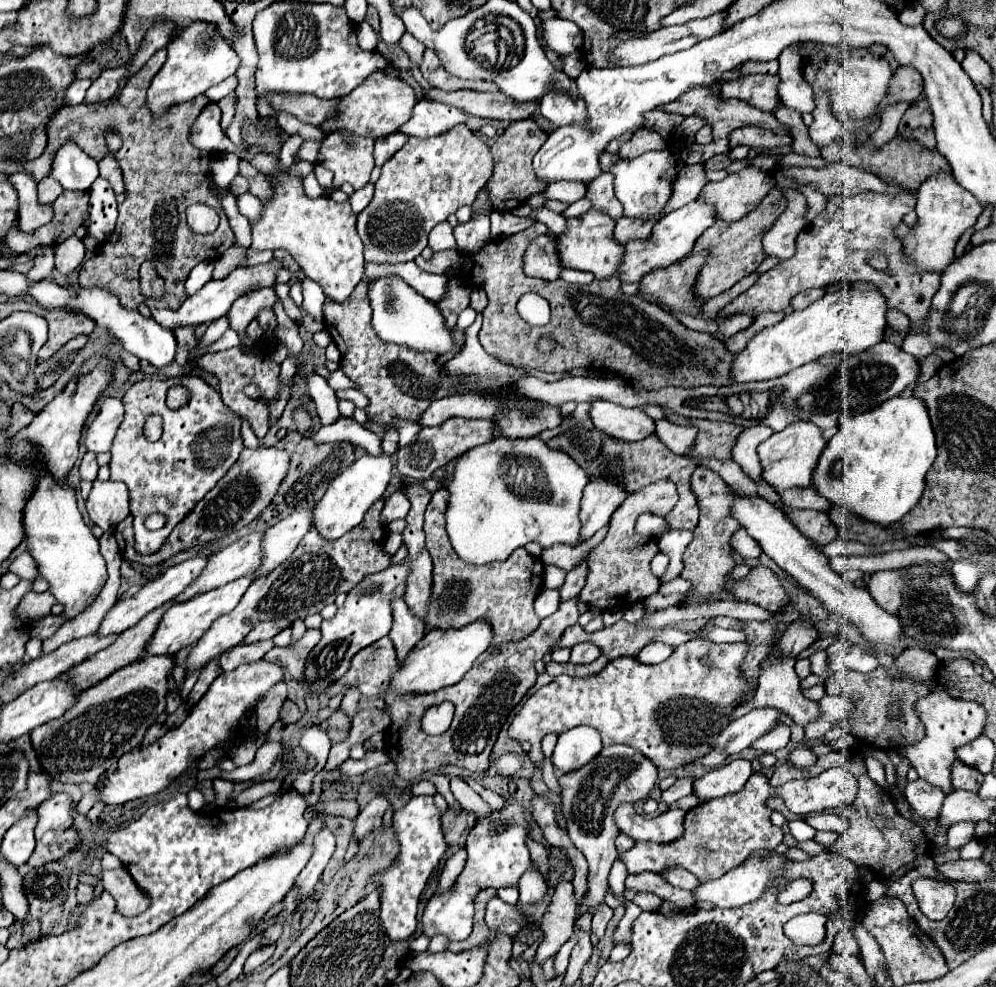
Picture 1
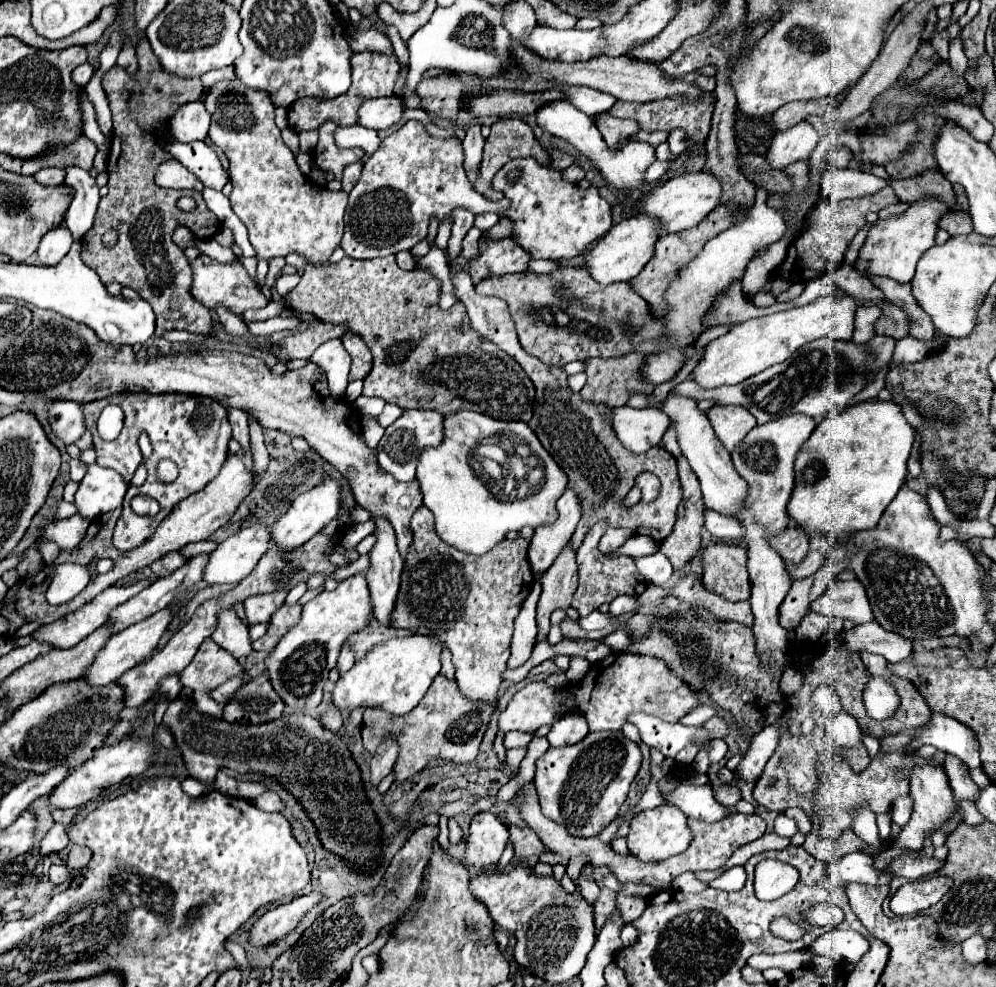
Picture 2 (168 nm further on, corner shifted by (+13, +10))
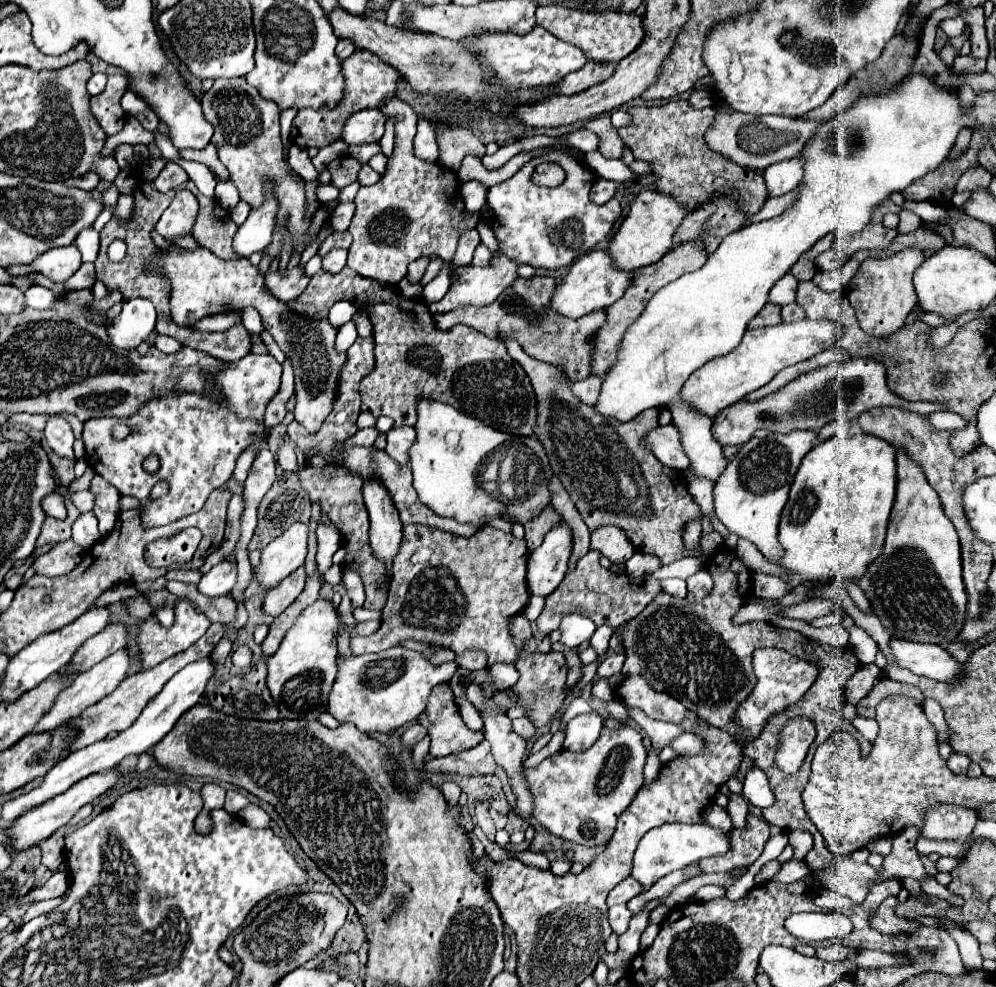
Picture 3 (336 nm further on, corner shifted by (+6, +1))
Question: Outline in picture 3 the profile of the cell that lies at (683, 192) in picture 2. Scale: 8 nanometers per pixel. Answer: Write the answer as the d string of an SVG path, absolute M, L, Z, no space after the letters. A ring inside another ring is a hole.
M645 189L637 193L637 197L633 197L631 211L627 219L621 223L621 229L615 233L607 251L611 251L617 267L623 271L631 271L631 269L639 269L649 263L655 263L673 247L673 237L687 215L689 215L689 209L685 203L675 201L671 195Z

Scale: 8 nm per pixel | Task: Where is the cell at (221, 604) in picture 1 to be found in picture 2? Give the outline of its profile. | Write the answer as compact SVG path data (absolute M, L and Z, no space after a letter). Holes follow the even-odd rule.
M164 608L164 610L156 612L154 616L142 620L142 622L136 622L136 624L128 626L126 630L110 636L108 642L106 642L106 646L98 652L98 658L94 658L94 662L88 666L88 670L82 674L82 678L90 686L106 686L106 684L112 684L120 674L124 674L126 670L134 668L136 664L140 664L144 658L148 658L152 654L152 650L158 646L162 634L166 632L170 620L172 620L172 614L170 614L170 610Z

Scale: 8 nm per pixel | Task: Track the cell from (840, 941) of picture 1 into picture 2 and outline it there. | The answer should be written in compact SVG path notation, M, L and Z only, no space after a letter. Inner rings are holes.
M834 928L822 934L810 946L814 954L826 956L836 964L842 964L842 962L856 964L868 952L868 948L870 944L864 936L860 936L854 930L840 930L840 928Z

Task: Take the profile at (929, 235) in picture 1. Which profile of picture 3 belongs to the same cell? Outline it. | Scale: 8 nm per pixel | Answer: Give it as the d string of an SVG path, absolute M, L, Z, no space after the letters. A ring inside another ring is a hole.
M907 247L887 259L869 257L861 263L859 271L855 273L855 277L849 283L847 299L855 307L859 325L865 333L875 335L875 337L885 337L905 325L907 315L917 305L917 293L913 287L913 273L923 261L925 261L923 249Z

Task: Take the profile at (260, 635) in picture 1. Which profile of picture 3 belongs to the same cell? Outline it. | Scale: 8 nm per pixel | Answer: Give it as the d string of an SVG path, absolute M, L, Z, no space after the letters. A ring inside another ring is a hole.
M299 567L287 579L283 579L275 589L269 589L263 599L263 613L277 617L281 615L303 591L305 587L305 567Z

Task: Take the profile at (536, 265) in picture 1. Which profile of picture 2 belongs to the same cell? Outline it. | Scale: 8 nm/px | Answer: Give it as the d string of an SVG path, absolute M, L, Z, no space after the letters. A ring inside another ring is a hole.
M486 234L480 238L480 252L470 260L472 282L478 284L490 276L504 276L528 270L530 256L512 238L492 240Z

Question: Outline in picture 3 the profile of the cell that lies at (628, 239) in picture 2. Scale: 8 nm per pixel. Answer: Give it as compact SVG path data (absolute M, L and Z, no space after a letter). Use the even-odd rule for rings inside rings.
M603 249L589 251L587 255L583 255L581 259L577 259L571 265L571 271L563 277L563 281L559 283L559 287L551 299L551 307L565 317L579 319L589 311L609 307L617 299L621 299L621 295L625 295L627 287L633 283L633 277L635 277L635 271L617 269L613 263L613 257L607 251L603 251Z

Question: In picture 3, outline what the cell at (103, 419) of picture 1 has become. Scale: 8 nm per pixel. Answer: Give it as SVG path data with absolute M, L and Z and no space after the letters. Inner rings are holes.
M59 415L49 417L49 421L47 421L47 425L45 425L45 439L47 439L49 447L51 447L57 455L67 457L67 459L75 459L75 457L73 457L75 437L73 437L73 429L71 429L69 421L65 421L65 419L59 417Z

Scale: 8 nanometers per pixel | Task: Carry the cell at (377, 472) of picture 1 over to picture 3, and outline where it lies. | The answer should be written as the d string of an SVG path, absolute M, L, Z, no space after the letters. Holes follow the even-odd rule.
M293 523L283 535L273 539L261 553L257 577L263 587L273 589L281 579L305 563L309 523Z

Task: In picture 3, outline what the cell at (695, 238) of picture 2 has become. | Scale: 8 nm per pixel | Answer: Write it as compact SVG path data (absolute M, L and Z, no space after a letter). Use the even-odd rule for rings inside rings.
M697 239L697 241L687 241L687 243L679 243L675 245L663 259L659 259L657 263L651 263L647 267L641 267L635 271L635 279L633 279L633 285L629 287L629 291L625 291L625 295L613 303L611 307L607 307L607 321L605 325L597 331L593 343L595 343L595 353L593 353L593 375L605 375L605 371L609 367L613 367L613 363L617 361L617 353L621 347L621 341L623 341L623 335L625 331L641 317L641 313L645 311L649 299L661 289L665 287L667 283L675 281L677 277L681 277L683 273L689 273L689 271L695 271L699 267L705 265L707 261L707 251L705 251L705 243L703 239Z

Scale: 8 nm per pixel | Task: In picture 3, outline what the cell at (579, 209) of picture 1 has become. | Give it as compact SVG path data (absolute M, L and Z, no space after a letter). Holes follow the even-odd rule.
M597 179L591 188L591 199L595 201L595 203L605 203L605 201L609 201L613 195L615 195L615 191L619 189L619 187L625 187L625 185L629 185L631 181L625 181L625 183L617 183L617 181L607 181L607 179Z

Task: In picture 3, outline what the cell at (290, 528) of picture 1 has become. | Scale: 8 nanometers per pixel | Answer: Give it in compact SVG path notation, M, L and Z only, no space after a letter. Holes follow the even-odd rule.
M221 561L209 573L205 573L199 581L199 591L207 597L221 597L229 595L237 581L237 563L235 561Z

